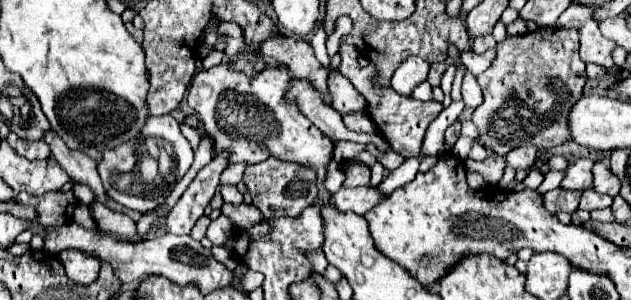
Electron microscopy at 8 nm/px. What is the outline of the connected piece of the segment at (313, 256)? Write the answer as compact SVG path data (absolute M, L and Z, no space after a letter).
M322 249L309 252L306 254L306 257L310 260L315 272L319 274L324 273L326 267L328 266L328 261Z

